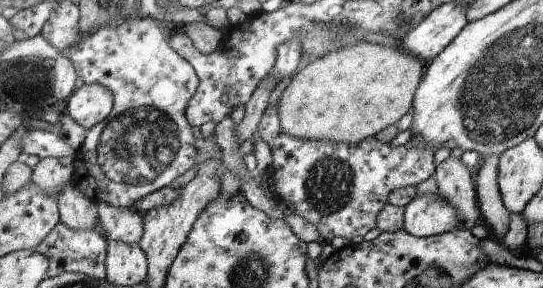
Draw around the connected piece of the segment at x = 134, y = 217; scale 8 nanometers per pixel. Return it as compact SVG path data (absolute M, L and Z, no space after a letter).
M99 204L101 221L99 228L111 240L121 240L130 244L140 243L143 237L144 213L132 209L114 209L113 217L107 219L107 204Z

